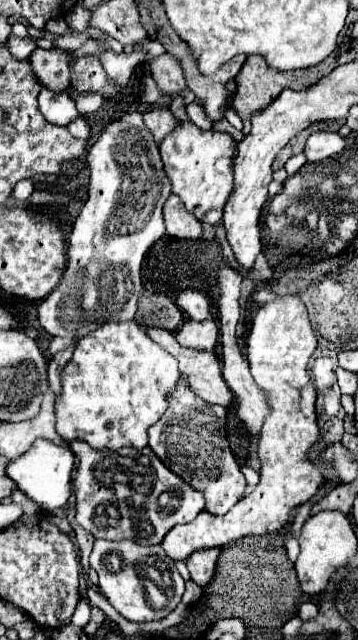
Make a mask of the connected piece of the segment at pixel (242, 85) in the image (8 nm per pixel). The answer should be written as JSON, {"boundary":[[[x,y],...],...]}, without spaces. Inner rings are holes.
{"boundary":[[[249,56],[237,76],[237,86],[233,108],[243,120],[243,134],[247,134],[251,130],[251,116],[277,98],[277,84],[265,60],[261,56]]]}

